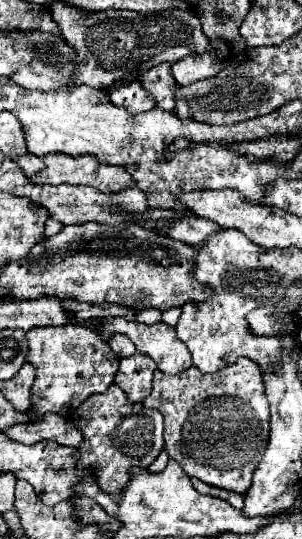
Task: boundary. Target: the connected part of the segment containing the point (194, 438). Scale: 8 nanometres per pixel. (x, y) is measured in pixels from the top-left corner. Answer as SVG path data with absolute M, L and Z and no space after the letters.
M240 358L236 364L222 368L214 374L202 374L194 366L168 376L160 370L154 372L152 392L142 400L144 408L154 408L164 416L164 450L176 460L190 478L198 478L210 486L244 494L252 484L252 474L262 460L268 444L270 410L264 394L260 366L250 358Z

